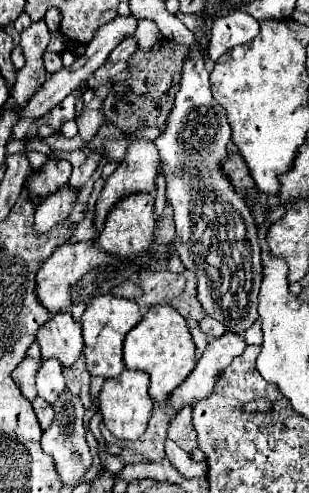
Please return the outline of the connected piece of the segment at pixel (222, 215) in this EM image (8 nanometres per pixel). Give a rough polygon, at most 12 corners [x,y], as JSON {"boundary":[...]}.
{"boundary":[[190,51],[154,141],[202,309],[258,321],[258,227],[218,163],[232,129]]}

